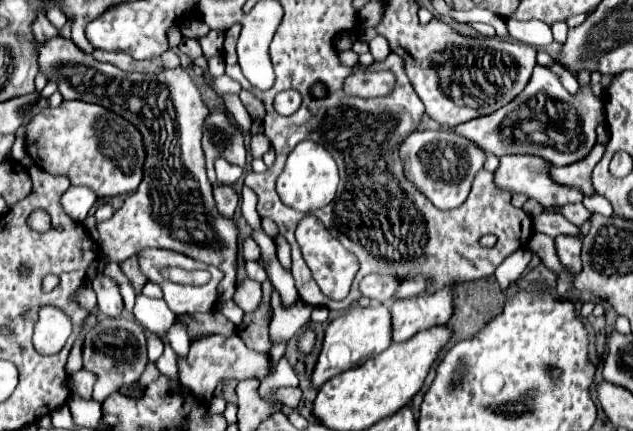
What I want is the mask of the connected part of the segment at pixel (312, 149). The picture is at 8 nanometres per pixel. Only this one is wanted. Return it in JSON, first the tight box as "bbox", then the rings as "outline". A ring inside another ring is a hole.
{"bbox":[279,140,339,212],"outline":[[[305,140],[301,142],[287,158],[285,170],[279,176],[279,196],[285,204],[301,212],[313,212],[317,208],[327,206],[337,192],[339,184],[339,170],[333,156],[317,142]]]}

